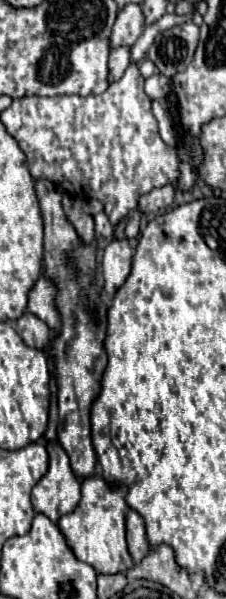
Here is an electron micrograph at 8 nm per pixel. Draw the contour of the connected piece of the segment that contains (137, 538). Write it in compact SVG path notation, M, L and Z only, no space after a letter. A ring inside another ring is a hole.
M132 508L126 512L126 542L128 542L128 552L132 556L132 560L138 564L150 550L148 540L146 540L146 528L144 528L144 520L138 512L134 512Z

